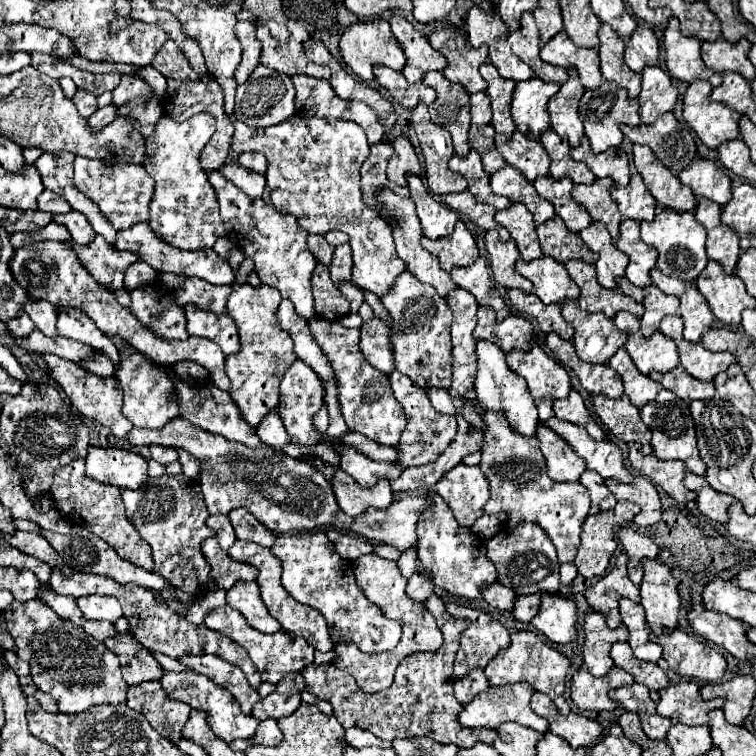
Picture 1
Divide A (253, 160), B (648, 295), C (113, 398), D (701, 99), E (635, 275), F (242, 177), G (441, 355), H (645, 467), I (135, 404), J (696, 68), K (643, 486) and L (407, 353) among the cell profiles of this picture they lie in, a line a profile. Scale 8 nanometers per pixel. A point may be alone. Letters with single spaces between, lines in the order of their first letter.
A
B
C
D
E
F
G L
H
I
J
K

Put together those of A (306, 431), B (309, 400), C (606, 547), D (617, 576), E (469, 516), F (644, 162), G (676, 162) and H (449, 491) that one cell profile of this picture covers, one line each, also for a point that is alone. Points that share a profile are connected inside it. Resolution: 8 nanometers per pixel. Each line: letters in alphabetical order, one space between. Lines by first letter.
A B
C
D
E H
F
G

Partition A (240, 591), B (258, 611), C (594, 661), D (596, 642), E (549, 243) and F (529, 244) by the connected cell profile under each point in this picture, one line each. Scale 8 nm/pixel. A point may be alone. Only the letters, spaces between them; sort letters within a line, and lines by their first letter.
A B
C D
E
F

